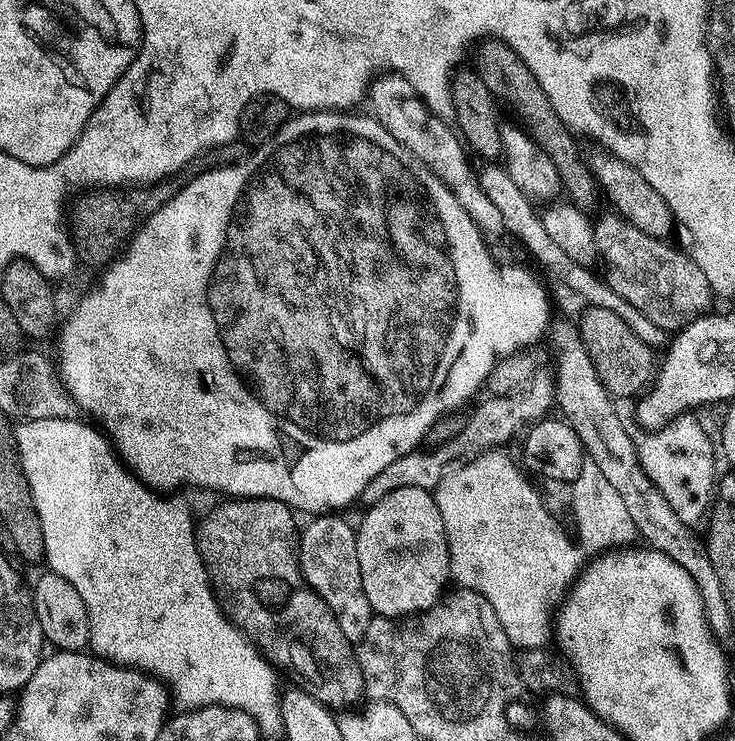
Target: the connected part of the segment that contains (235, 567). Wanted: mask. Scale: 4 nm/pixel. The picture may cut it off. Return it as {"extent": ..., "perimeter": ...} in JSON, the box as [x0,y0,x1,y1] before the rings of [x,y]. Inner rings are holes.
{"extent":[195,496,364,710],"perimeter":[[[261,496],[228,498],[223,502],[225,504],[220,504],[217,508],[210,509],[201,520],[199,517],[198,523],[195,525],[195,530],[196,545],[200,551],[204,568],[208,571],[208,580],[212,583],[212,592],[216,595],[216,600],[220,603],[222,611],[224,611],[224,617],[229,620],[247,640],[252,641],[252,645],[255,646],[256,651],[259,652],[273,668],[279,670],[281,673],[289,672],[289,674],[296,679],[293,681],[295,681],[299,687],[303,688],[305,692],[309,692],[315,700],[322,702],[327,708],[346,710],[351,706],[359,705],[364,696],[364,675],[360,669],[360,657],[357,649],[354,647],[353,641],[348,640],[346,634],[342,634],[342,626],[338,626],[338,622],[334,618],[330,606],[326,606],[324,599],[304,580],[304,574],[300,568],[300,554],[298,551],[298,524],[296,528],[295,520],[297,517],[294,515],[293,509],[283,504],[280,500],[262,498]]]}

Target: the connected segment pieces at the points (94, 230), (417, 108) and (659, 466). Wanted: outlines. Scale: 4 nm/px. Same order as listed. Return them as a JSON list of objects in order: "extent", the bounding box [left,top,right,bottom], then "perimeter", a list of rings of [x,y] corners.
[{"extent":[70,178,182,266],"perimeter":[[[176,178],[157,180],[151,186],[132,186],[127,190],[88,190],[76,204],[72,212],[72,230],[70,239],[78,253],[79,259],[88,264],[104,266],[125,245],[138,227],[135,216],[147,218],[152,216],[182,184]]]},{"extent":[366,74,505,238],"perimeter":[[[395,74],[377,75],[369,87],[366,100],[367,103],[372,103],[371,115],[374,119],[411,154],[413,160],[425,164],[448,187],[450,194],[458,198],[458,206],[462,206],[462,210],[470,214],[476,229],[488,238],[505,231],[498,207],[486,196],[480,185],[477,169],[472,169],[472,164],[468,161],[469,153],[461,137],[445,117],[435,116],[424,105],[420,95],[414,90],[414,86],[410,86],[410,82],[406,82],[406,78]]]},{"extent":[615,399,718,526],"perimeter":[[[617,399],[615,405],[622,426],[626,426],[626,434],[630,434],[634,442],[636,457],[646,478],[650,478],[650,482],[658,486],[662,498],[670,502],[670,510],[674,510],[674,514],[678,514],[682,522],[696,526],[703,516],[705,519],[709,515],[710,505],[714,500],[714,485],[718,480],[712,440],[704,433],[703,426],[692,414],[683,414],[668,420],[660,428],[649,430],[636,419],[636,409],[631,399]]]}]

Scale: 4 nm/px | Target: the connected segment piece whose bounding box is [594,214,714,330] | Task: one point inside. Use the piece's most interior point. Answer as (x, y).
(665, 284)

